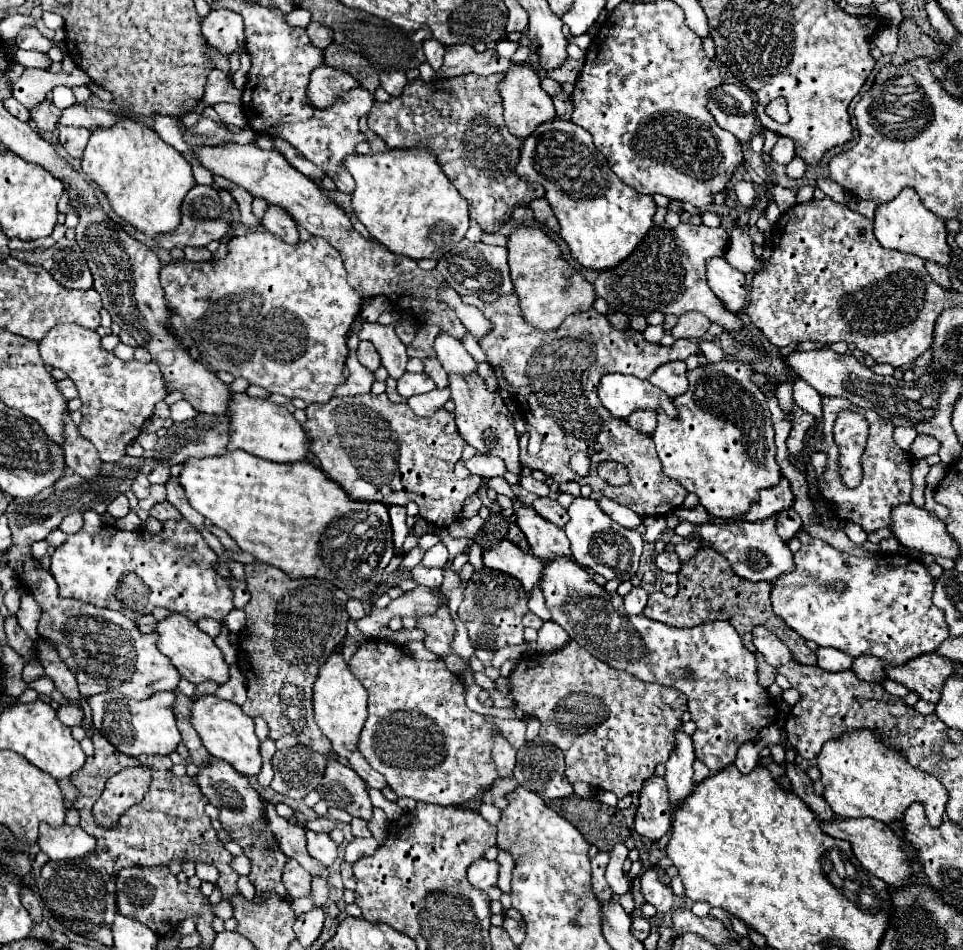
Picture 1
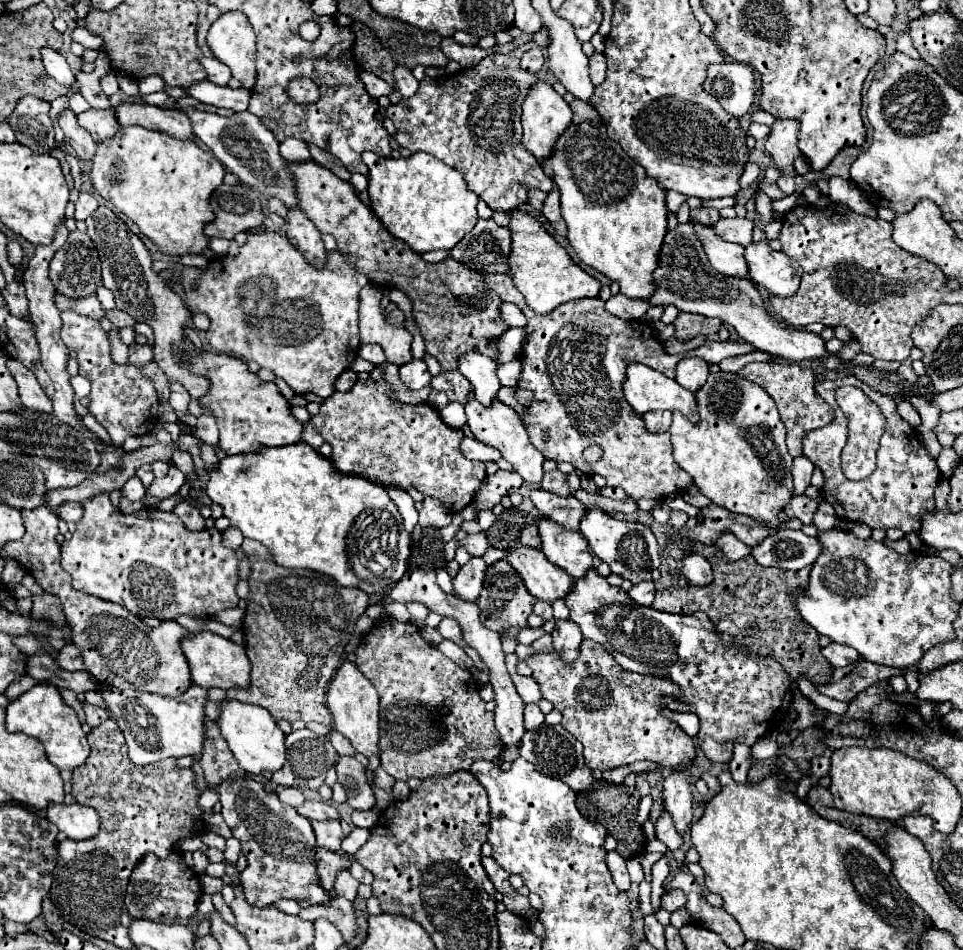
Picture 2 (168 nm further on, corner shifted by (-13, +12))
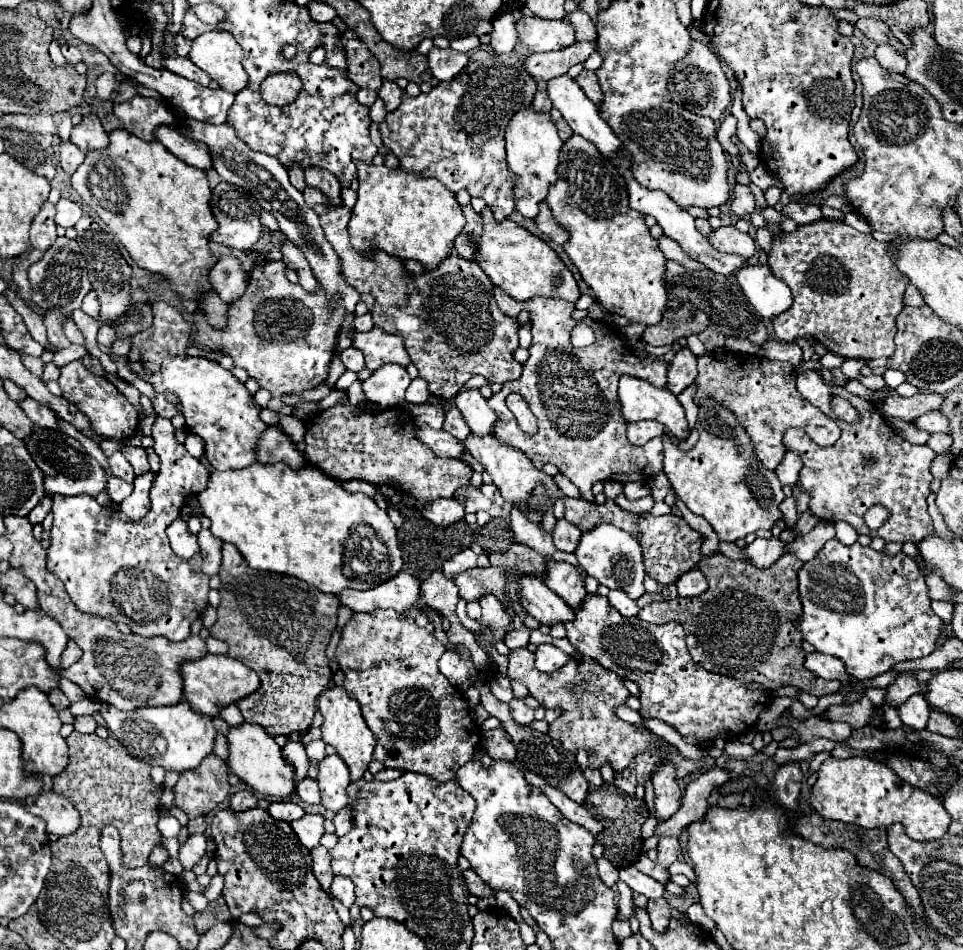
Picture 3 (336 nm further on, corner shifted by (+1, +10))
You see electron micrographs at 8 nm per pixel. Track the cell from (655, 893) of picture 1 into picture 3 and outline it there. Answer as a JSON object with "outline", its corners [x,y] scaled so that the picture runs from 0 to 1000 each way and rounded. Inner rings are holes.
{"outline":[[[683,945],[683,947],[673,947],[673,954],[671,954],[673,962],[675,962],[675,971],[677,971],[677,977],[681,981],[692,981],[694,979],[694,973],[696,973],[696,954],[690,945]]]}

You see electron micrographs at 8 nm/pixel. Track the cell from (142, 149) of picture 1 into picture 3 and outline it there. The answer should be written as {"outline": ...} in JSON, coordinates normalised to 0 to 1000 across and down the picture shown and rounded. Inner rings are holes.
{"outline":[[[125,135],[114,139],[112,156],[96,158],[89,162],[89,168],[75,185],[75,198],[81,202],[85,213],[89,213],[104,227],[104,232],[116,240],[135,272],[145,282],[168,291],[189,314],[191,326],[197,331],[204,328],[208,312],[220,303],[216,288],[228,274],[218,263],[218,248],[224,244],[226,234],[218,221],[220,200],[216,196],[214,181],[187,171],[164,147],[150,149]]]}

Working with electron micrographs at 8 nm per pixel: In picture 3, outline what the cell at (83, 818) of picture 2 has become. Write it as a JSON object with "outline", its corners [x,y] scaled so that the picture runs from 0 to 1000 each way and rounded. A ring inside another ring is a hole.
{"outline":[[[42,834],[25,842],[27,851],[48,863],[48,876],[58,880],[71,880],[81,874],[83,857],[73,840],[58,834]]]}

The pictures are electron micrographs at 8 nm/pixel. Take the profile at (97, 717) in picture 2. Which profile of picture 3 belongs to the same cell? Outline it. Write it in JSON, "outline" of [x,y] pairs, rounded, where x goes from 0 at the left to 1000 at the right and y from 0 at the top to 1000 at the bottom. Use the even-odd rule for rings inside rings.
{"outline":[[[81,754],[77,760],[77,768],[83,773],[98,773],[100,766],[102,766],[102,762],[96,754]]]}

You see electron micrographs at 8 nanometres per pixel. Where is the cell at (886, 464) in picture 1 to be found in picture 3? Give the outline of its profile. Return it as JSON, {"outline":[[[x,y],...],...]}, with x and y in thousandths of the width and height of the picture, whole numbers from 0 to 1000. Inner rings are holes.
{"outline":[[[835,389],[829,394],[829,413],[845,427],[849,427],[858,438],[868,442],[874,459],[864,469],[849,469],[831,451],[820,451],[814,457],[814,469],[831,476],[835,493],[831,495],[831,509],[841,518],[841,539],[858,549],[881,549],[891,562],[901,562],[903,566],[918,566],[920,571],[957,571],[970,562],[968,547],[962,539],[962,524],[966,520],[966,488],[972,482],[968,472],[949,469],[935,461],[926,451],[920,448],[918,440],[912,436],[910,427],[893,417],[879,413],[876,406],[858,404],[847,389]],[[866,417],[879,419],[891,434],[893,442],[881,446],[870,442],[862,423]],[[910,528],[924,537],[924,545],[912,558],[903,558],[897,549],[897,539]]]}

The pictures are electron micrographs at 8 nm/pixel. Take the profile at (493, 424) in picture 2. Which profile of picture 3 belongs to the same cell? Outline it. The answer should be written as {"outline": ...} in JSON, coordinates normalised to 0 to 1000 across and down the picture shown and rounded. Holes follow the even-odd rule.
{"outline":[[[488,457],[488,461],[482,465],[482,472],[505,493],[505,497],[511,501],[511,507],[515,509],[515,514],[523,522],[523,526],[530,528],[532,533],[540,535],[548,543],[548,547],[552,547],[552,549],[563,549],[563,543],[565,543],[563,535],[550,531],[550,524],[552,524],[552,520],[557,518],[559,512],[567,514],[567,520],[569,520],[569,524],[571,524],[573,531],[584,522],[582,514],[577,512],[577,507],[573,505],[573,501],[569,501],[563,495],[555,493],[555,488],[542,476],[536,476],[532,472],[523,472],[513,459],[501,459],[498,461],[498,459],[490,459]]]}

